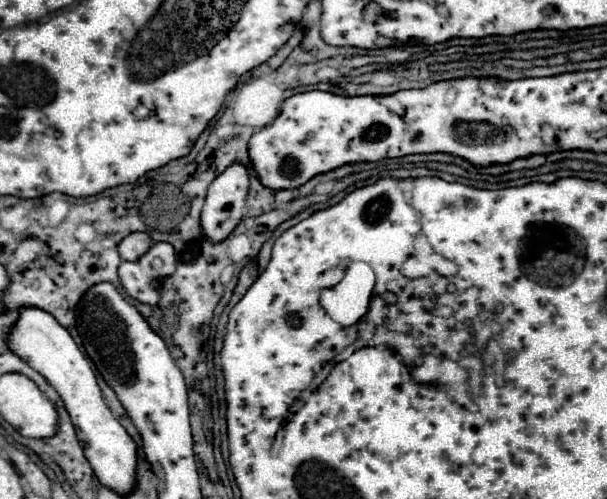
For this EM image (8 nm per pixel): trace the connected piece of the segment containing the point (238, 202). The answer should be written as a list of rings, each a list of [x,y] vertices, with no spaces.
[[[231,166],[213,180],[201,212],[201,228],[213,244],[225,240],[241,222],[249,174],[245,166]]]

